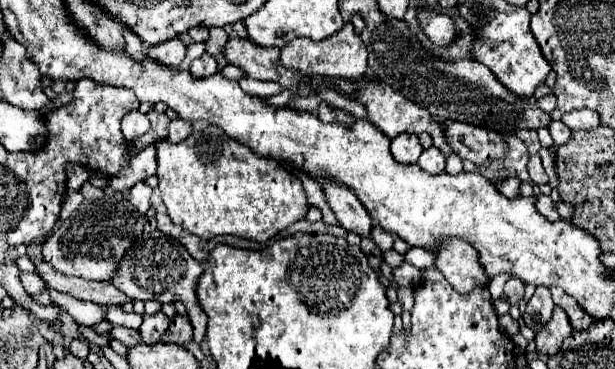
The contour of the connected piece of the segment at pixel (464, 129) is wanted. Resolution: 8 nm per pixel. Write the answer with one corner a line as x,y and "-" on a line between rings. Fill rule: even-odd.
444,121
444,137
456,155
472,163
486,163
500,159
506,151
504,139
492,131
478,125
462,121

